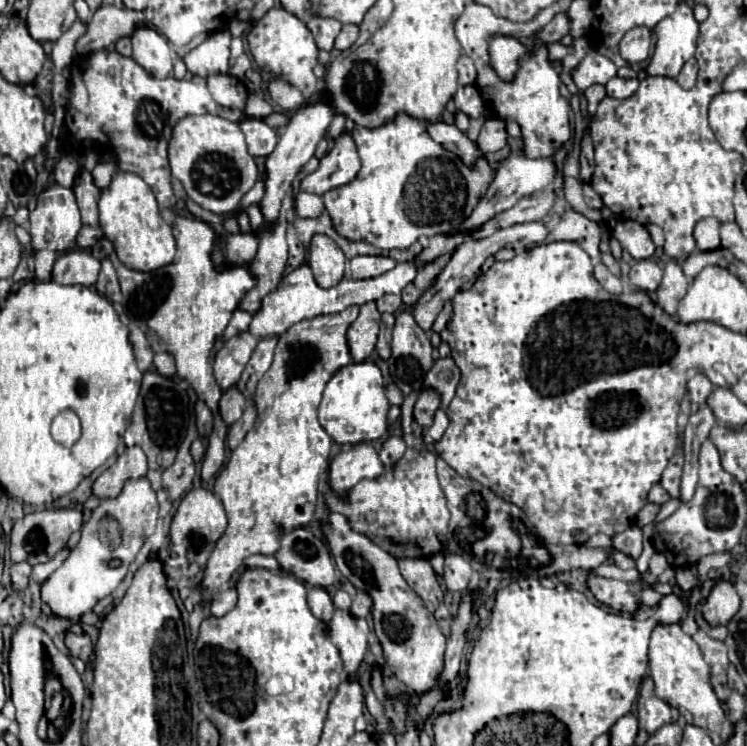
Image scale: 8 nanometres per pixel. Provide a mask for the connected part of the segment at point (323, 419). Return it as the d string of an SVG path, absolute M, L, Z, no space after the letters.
M371 361L351 362L341 368L325 386L319 422L331 440L339 446L355 446L361 442L384 439L389 431L389 400L386 396L384 378L381 370Z

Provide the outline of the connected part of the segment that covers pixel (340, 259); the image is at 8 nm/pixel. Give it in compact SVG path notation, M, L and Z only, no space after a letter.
M315 236L311 242L309 266L315 276L315 282L323 288L331 288L345 278L347 256L329 236Z

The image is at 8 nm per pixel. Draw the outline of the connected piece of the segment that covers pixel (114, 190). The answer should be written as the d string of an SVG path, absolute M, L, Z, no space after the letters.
M117 172L99 196L99 228L113 242L119 262L129 270L151 272L173 262L175 240L172 225L161 220L155 196L137 174Z

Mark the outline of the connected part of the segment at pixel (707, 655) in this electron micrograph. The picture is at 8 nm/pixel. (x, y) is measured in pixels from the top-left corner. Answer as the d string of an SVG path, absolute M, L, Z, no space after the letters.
M699 630L695 636L695 642L699 644L699 648L703 650L703 658L707 660L707 664L711 666L711 676L713 676L713 688L715 694L725 702L729 696L729 688L725 684L725 672L729 666L727 660L727 648L723 642L709 638L703 630Z

